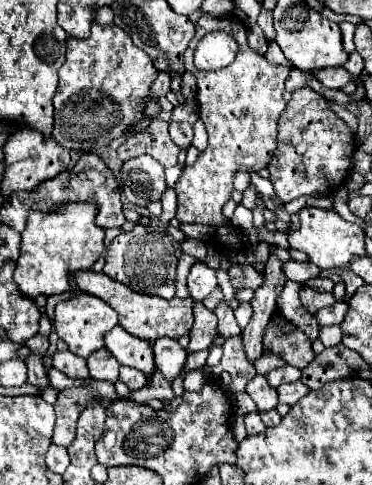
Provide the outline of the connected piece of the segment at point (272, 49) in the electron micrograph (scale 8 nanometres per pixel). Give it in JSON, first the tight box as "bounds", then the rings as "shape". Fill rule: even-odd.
{"bounds":[265,41,293,67],"shape":[[[275,41],[269,43],[269,49],[267,49],[267,53],[265,53],[265,59],[267,59],[269,63],[273,63],[273,65],[287,65],[287,67],[293,67],[293,65],[289,65],[289,61],[283,57],[283,51],[279,49],[279,45],[277,45]]]}

